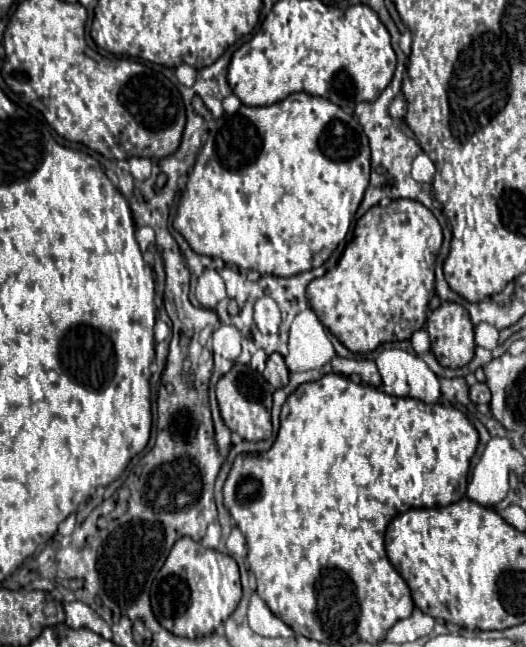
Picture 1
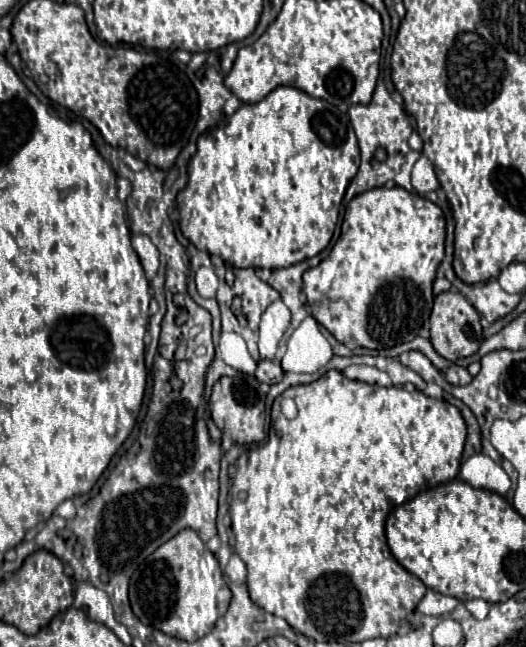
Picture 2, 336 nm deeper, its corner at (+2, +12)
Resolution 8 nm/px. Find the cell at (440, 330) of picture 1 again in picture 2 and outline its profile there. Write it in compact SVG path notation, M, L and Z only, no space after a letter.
M449 290L441 292L435 302L429 318L430 342L433 348L447 360L455 362L457 358L467 358L479 350L479 344L483 342L481 334L481 324L479 324L479 314L477 310L465 300L463 294Z

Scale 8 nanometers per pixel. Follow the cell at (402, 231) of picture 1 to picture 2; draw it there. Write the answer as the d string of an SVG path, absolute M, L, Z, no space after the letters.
M373 188L355 196L341 225L341 236L331 254L319 266L303 274L303 292L311 314L323 324L339 342L357 340L371 350L393 348L401 342L411 342L423 324L429 320L433 306L433 280L437 266L443 260L445 218L437 204L407 192L405 188Z

